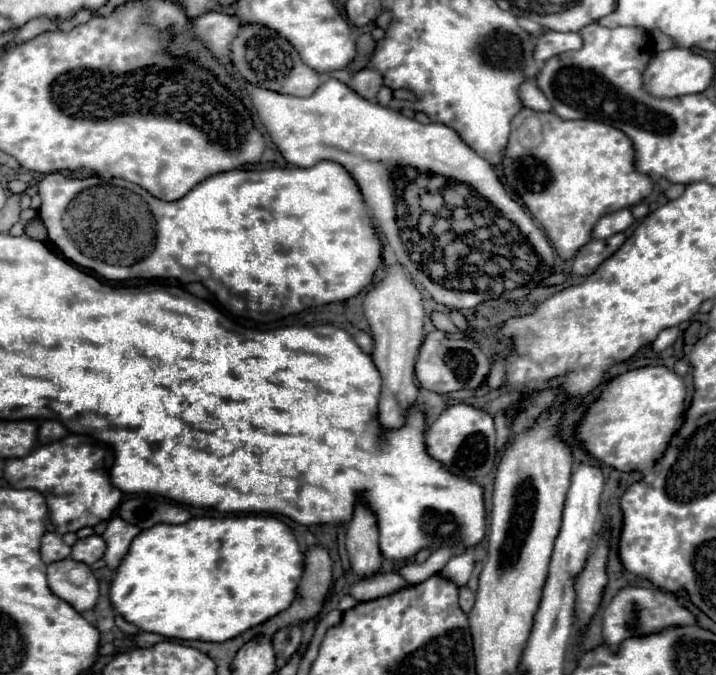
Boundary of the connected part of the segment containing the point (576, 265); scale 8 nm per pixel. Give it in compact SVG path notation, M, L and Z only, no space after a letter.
M625 233L611 235L609 239L595 239L589 241L585 247L579 249L575 261L573 261L573 273L575 275L589 275L593 273L609 255L613 255L621 243L625 241Z

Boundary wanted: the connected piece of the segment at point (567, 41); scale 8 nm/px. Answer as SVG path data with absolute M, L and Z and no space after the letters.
M545 31L537 37L537 45L533 51L535 61L545 61L553 55L559 55L563 51L573 51L581 47L581 37L577 33L557 33L557 31Z

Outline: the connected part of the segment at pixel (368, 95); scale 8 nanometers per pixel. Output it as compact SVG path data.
M361 69L361 71L357 71L353 75L351 83L349 83L349 87L353 87L361 97L365 97L369 101L375 99L377 91L381 89L381 85L383 85L383 75L379 71L375 71L375 69Z

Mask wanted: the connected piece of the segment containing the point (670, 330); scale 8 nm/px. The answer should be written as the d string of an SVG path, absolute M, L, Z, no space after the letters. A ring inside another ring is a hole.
M667 327L667 329L663 329L663 331L657 335L657 339L653 341L653 349L655 349L655 351L667 349L669 345L673 345L673 341L677 339L677 335L679 335L679 329L677 329L677 327Z

